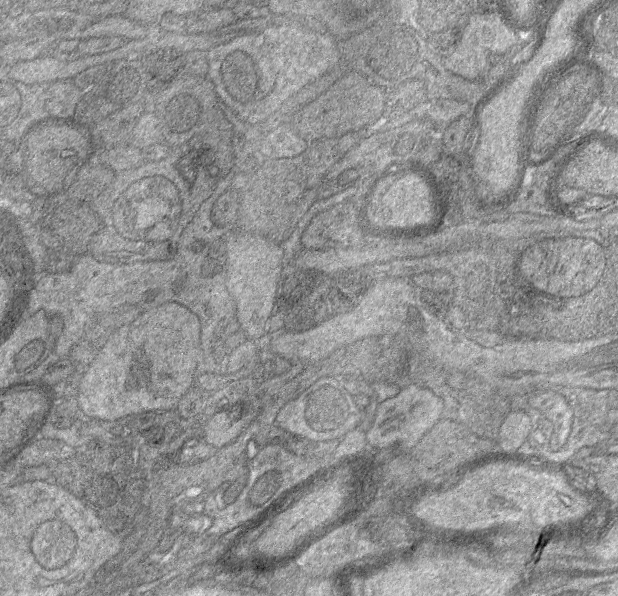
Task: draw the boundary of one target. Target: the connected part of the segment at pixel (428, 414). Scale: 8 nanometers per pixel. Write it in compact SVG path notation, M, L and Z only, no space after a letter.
M415 383L401 384L400 392L381 403L377 408L375 420L366 432L370 449L400 447L403 451L411 451L423 436L442 419L444 401L432 390Z

